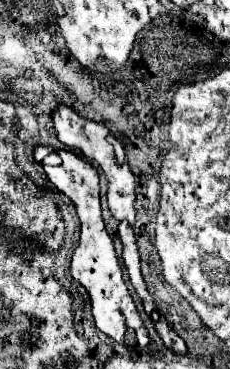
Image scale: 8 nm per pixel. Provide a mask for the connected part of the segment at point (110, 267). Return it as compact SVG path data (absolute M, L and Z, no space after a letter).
M38 146L34 150L34 158L46 170L48 180L62 194L66 194L78 210L78 218L82 222L82 234L80 234L78 248L72 256L70 272L72 272L72 278L78 280L90 296L96 328L120 344L126 344L126 334L134 332L136 346L138 348L148 346L148 342L150 342L148 330L144 328L142 318L134 306L134 300L122 280L122 270L120 270L120 264L118 264L118 258L114 252L114 244L106 232L106 226L104 226L104 220L100 214L100 186L98 186L98 174L96 174L94 166L70 150L56 150L50 146Z

